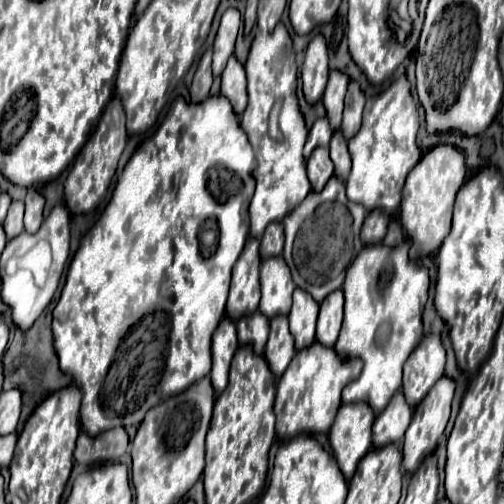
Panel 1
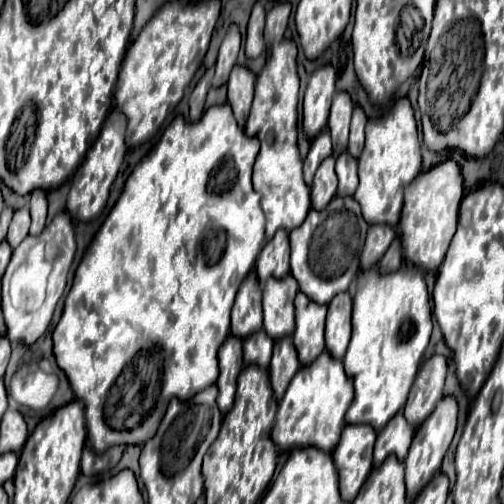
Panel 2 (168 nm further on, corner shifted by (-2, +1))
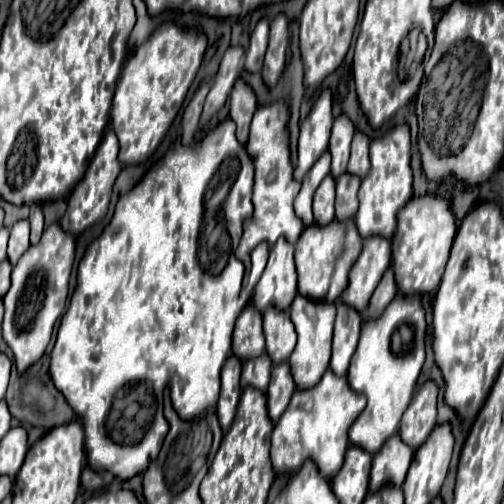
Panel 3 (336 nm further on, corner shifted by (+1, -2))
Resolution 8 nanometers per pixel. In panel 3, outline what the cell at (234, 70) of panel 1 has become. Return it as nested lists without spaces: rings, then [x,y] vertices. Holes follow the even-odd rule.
[[[238,77],[230,93],[230,119],[236,123],[236,137],[242,145],[248,139],[250,121],[256,107],[258,107],[258,101],[252,87],[244,79]]]

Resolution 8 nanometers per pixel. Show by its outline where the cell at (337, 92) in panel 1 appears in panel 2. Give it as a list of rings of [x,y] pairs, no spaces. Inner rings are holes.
[[[339,92],[333,98],[331,116],[329,116],[329,132],[333,138],[333,154],[339,156],[347,150],[347,138],[349,138],[349,124],[353,114],[353,100],[347,92]]]

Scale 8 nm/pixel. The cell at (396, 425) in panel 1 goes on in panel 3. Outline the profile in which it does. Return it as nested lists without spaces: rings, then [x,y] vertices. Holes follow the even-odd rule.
[[[392,435],[378,453],[374,453],[372,473],[370,473],[370,491],[378,491],[382,483],[402,485],[406,471],[410,467],[414,449],[402,443],[400,435]]]

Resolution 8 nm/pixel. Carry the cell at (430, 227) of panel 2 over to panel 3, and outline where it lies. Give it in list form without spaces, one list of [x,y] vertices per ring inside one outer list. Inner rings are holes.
[[[436,195],[412,197],[398,211],[398,229],[392,237],[392,269],[396,273],[398,291],[402,295],[436,291],[444,273],[444,265],[448,261],[454,235],[456,235],[456,217],[446,197]]]

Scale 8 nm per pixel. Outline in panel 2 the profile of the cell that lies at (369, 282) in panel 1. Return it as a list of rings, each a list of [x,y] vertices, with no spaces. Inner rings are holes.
[[[403,264],[397,272],[381,276],[375,266],[357,276],[353,336],[343,358],[345,372],[355,382],[355,400],[345,416],[347,424],[369,424],[379,432],[405,406],[431,330],[429,292],[419,268]]]

